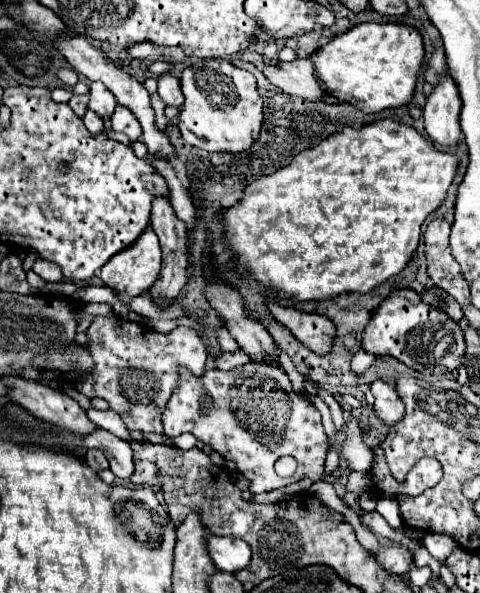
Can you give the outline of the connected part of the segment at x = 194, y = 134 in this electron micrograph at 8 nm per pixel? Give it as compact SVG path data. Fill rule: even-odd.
M208 59L202 67L186 67L180 81L186 101L180 109L178 127L186 143L210 153L242 153L258 141L262 129L262 97L252 73L222 59Z

